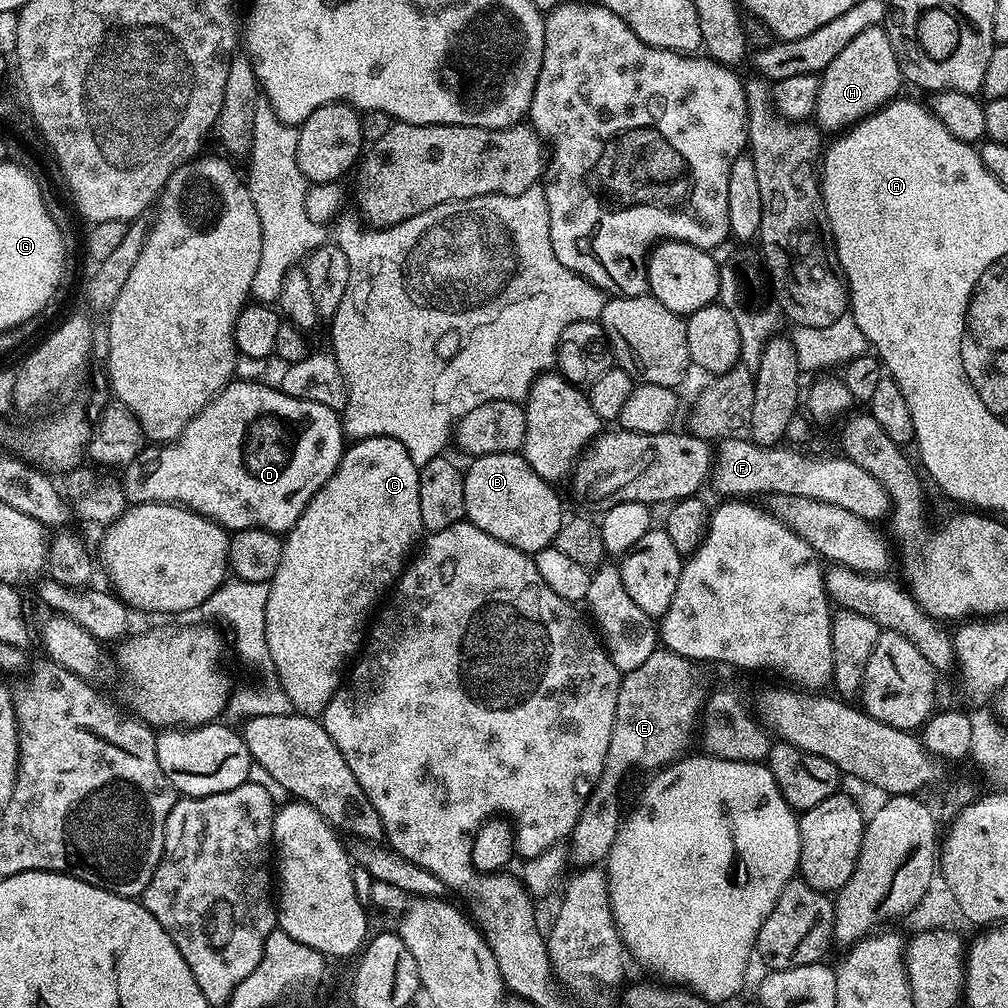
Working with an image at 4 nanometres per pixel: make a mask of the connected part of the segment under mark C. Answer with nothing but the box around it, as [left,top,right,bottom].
[265,436,424,717]

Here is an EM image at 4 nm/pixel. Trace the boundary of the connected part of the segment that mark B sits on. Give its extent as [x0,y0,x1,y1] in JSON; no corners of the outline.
[464,452,566,554]

